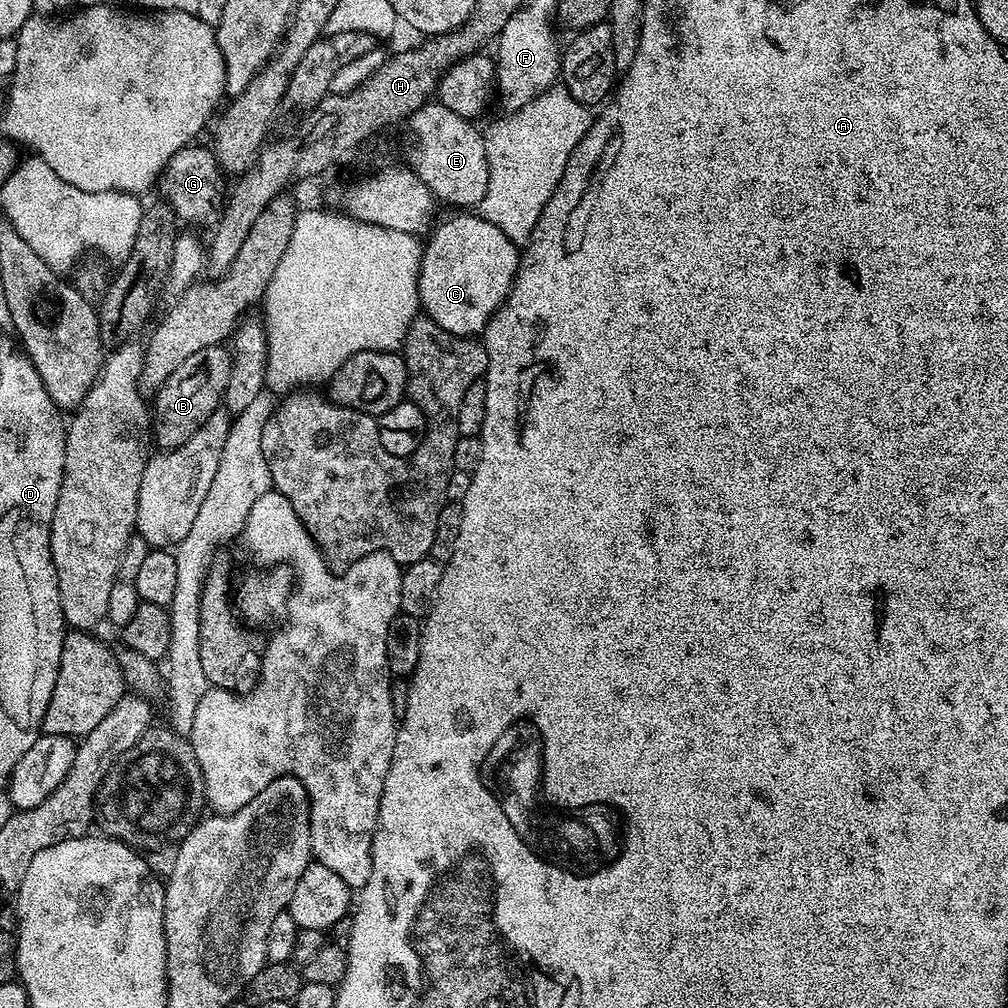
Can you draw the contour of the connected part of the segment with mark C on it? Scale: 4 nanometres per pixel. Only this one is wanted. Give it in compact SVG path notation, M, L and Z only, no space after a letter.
M460 210L455 213L457 216L448 216L436 229L432 232L428 244L423 249L420 258L420 277L418 278L418 294L420 295L420 308L423 315L427 319L432 320L438 326L442 326L442 330L446 330L455 336L471 336L479 337L484 331L484 327L490 322L492 315L498 311L503 305L505 298L510 294L512 284L516 281L516 271L520 265L521 249L518 247L517 241L512 240L506 234L502 234L502 230L498 230L498 226L494 226L494 222L486 222L484 217L479 214L473 214L468 210Z

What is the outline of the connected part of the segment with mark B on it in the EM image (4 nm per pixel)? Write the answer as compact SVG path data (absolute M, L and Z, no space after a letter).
M227 347L203 348L198 354L190 354L170 378L155 393L152 431L157 449L167 450L182 446L195 434L222 404L224 391L230 382L232 353Z

